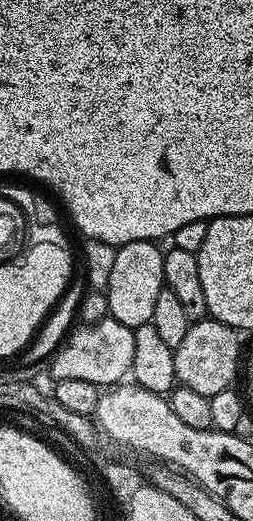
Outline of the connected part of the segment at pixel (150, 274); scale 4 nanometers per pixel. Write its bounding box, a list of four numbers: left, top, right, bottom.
[107,241,166,329]

